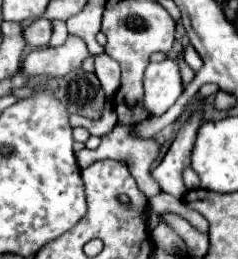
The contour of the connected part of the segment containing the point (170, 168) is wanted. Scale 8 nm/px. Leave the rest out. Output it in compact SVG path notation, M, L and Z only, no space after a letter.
M195 110L187 124L181 126L177 138L169 146L161 164L151 172L153 180L161 186L161 190L175 198L183 198L187 194L187 188L183 184L183 170L191 164L191 148L195 144L201 120L203 110Z

